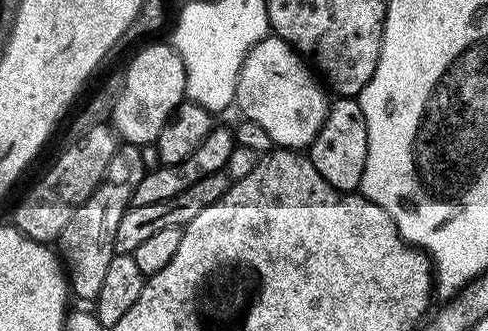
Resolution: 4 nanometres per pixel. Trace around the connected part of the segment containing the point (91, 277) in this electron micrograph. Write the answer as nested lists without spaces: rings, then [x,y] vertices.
[[[128,143],[122,144],[111,159],[107,179],[77,208],[67,227],[63,227],[63,231],[57,236],[55,249],[76,300],[78,297],[81,301],[96,302],[107,267],[113,254],[117,252],[115,230],[119,227],[119,219],[123,219],[125,210],[133,200],[133,188],[139,183],[139,179],[143,179],[145,172],[147,170],[143,167],[140,148]]]

